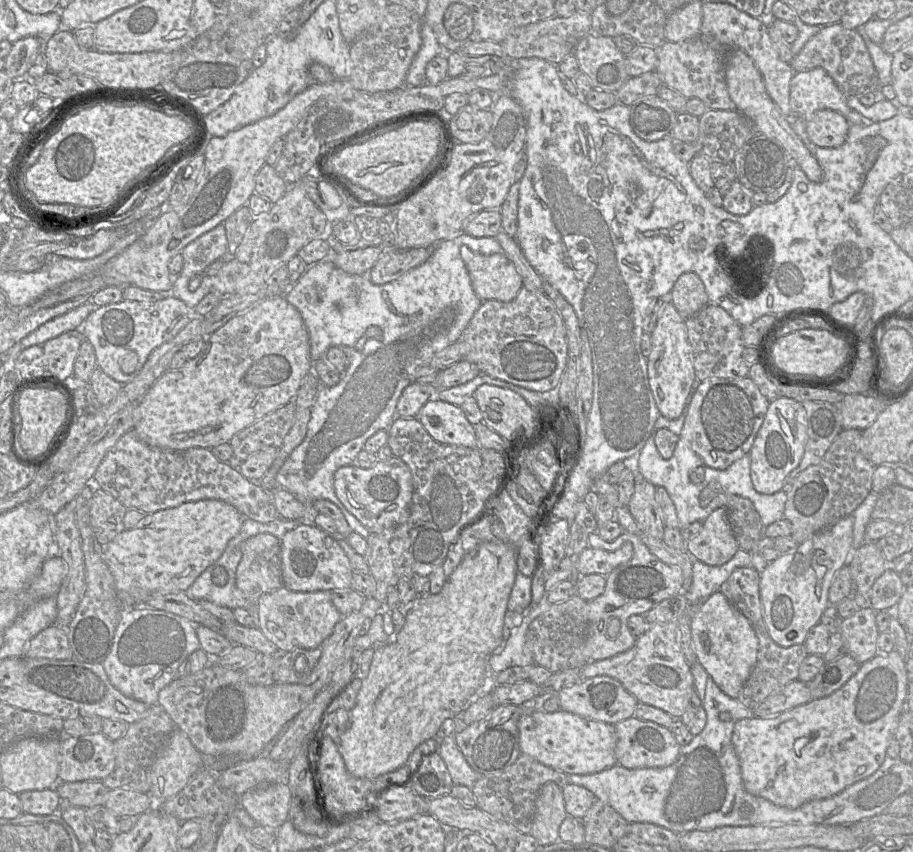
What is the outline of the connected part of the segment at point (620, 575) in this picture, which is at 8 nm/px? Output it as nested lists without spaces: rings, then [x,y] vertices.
[[[596,531],[588,537],[588,547],[615,551],[625,543],[631,543],[633,556],[630,561],[616,567],[606,576],[604,592],[594,600],[588,602],[588,620],[590,622],[590,636],[583,649],[587,663],[604,660],[631,649],[637,638],[628,627],[627,619],[631,615],[644,615],[659,602],[671,596],[682,594],[683,575],[678,566],[662,562],[652,554],[639,537],[630,533],[622,533],[615,540],[603,540]]]

